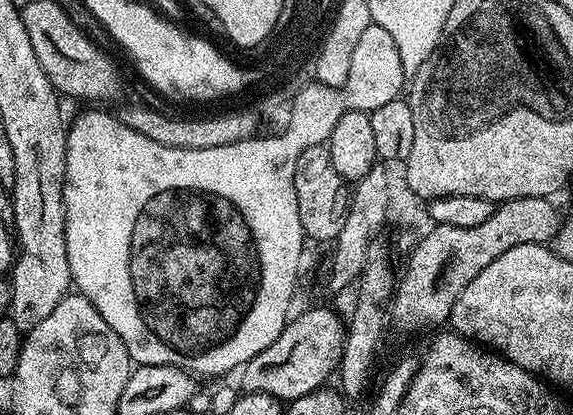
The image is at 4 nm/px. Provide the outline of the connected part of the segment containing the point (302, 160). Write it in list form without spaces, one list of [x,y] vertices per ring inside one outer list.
[[[325,146],[309,147],[300,153],[296,161],[296,209],[300,209],[300,225],[303,236],[307,240],[315,239],[318,243],[333,244],[341,229],[344,228],[348,204],[348,183],[340,173],[336,173],[336,165],[332,165],[332,157]]]

